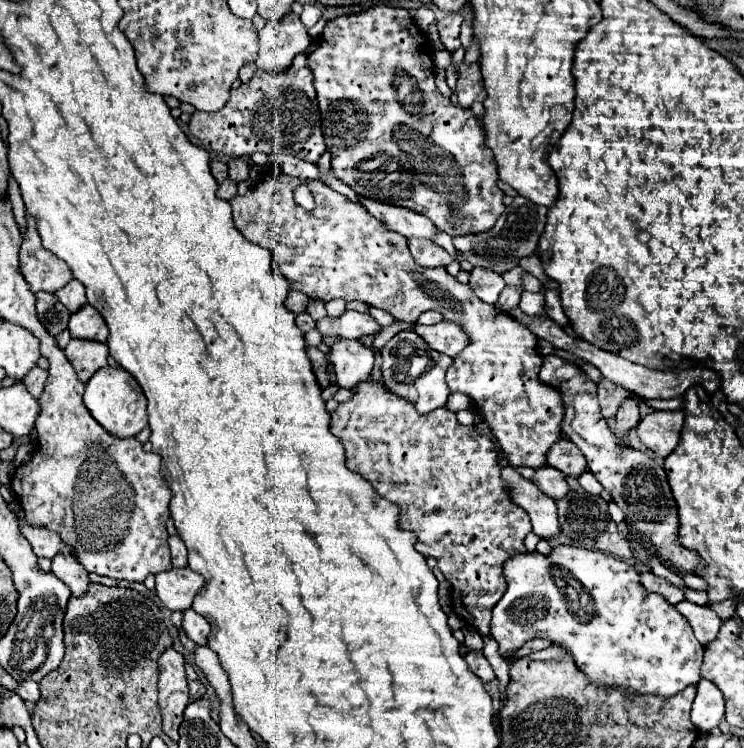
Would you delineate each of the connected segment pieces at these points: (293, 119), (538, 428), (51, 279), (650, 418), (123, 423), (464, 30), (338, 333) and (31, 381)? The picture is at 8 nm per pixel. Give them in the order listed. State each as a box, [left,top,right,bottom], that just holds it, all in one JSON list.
[[190,54,326,162],[230,170,564,468],[20,214,72,292],[636,410,684,458],[84,366,148,438],[460,12,473,50],[316,310,380,338],[22,366,48,398]]

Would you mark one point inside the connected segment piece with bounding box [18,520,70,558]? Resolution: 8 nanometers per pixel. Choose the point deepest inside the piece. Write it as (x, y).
(44, 543)

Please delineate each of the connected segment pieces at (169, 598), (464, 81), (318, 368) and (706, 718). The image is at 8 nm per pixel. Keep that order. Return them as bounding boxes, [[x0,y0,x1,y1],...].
[[156,568,204,610],[454,60,486,108],[306,346,330,388],[692,680,724,732]]

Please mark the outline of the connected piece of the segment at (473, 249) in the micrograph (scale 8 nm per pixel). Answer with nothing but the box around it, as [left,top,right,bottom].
[454,196,548,274]

